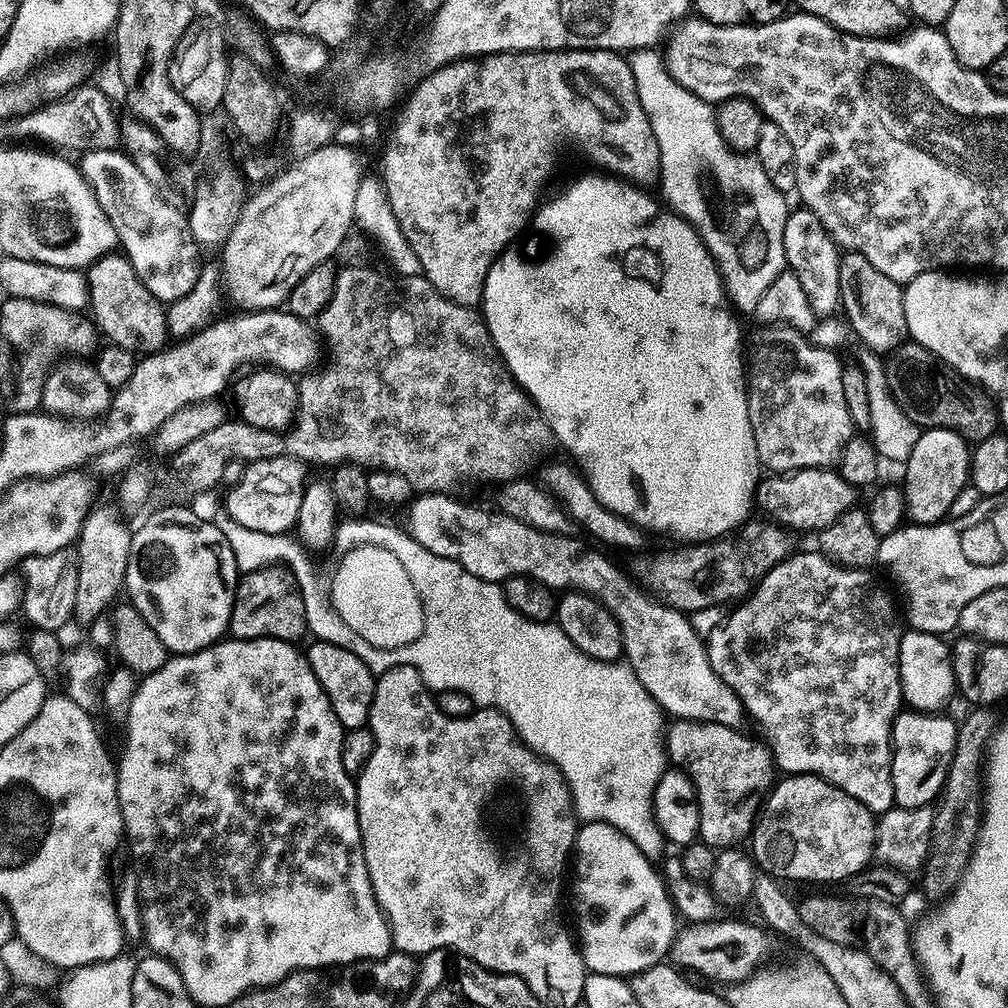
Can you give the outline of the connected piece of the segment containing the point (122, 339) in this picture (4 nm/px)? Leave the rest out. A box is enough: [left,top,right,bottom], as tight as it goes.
[88,254,169,354]

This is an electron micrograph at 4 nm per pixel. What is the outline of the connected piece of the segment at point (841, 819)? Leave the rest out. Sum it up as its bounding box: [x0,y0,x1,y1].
[750,774,877,884]

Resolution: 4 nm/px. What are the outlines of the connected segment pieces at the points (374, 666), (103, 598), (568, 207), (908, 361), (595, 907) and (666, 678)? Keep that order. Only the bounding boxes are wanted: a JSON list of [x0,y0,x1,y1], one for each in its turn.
[[214,510,392,674],[72,507,132,624],[482,174,762,542],[884,342,1000,442],[570,822,678,978],[406,492,745,730]]

